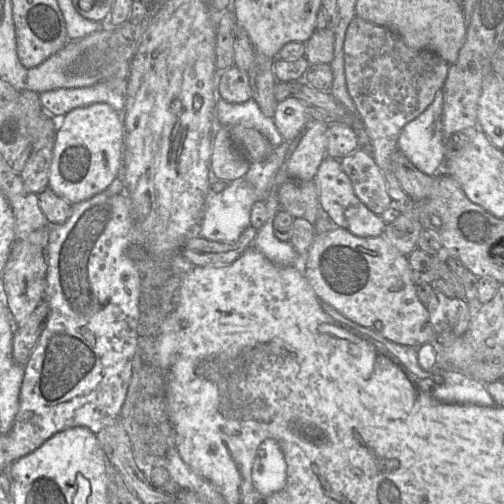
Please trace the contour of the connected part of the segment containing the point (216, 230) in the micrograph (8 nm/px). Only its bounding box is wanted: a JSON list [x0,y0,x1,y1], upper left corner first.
[199,179,259,243]

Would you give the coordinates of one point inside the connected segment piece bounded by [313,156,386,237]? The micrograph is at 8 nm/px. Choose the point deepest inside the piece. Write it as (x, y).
(337, 198)

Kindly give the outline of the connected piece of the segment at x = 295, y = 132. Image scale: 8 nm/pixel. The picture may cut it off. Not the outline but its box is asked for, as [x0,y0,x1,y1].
[273,96,310,141]

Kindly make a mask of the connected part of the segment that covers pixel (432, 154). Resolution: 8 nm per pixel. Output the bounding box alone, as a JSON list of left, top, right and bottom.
[398,90,444,176]

